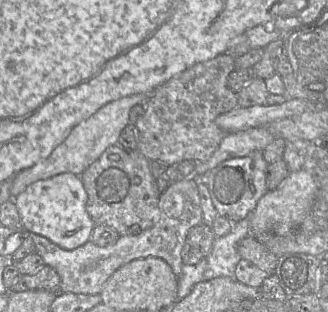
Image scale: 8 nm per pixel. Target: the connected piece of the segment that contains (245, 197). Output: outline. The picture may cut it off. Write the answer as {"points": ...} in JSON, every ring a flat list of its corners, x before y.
{"points":[[254,151,245,157,226,160,211,169,205,176,211,199,218,215,232,223,246,218,256,207,267,189,267,167,263,153]]}

